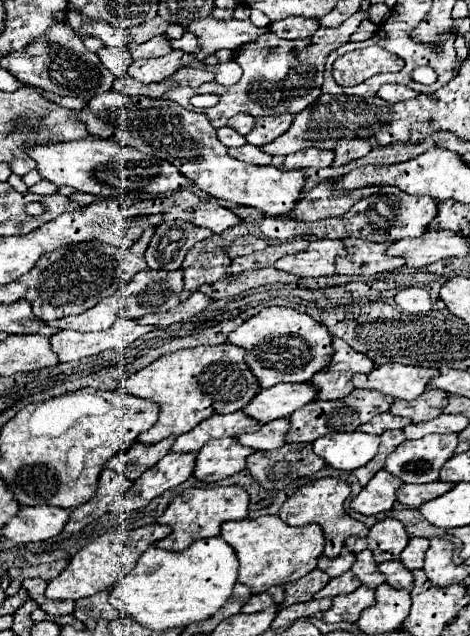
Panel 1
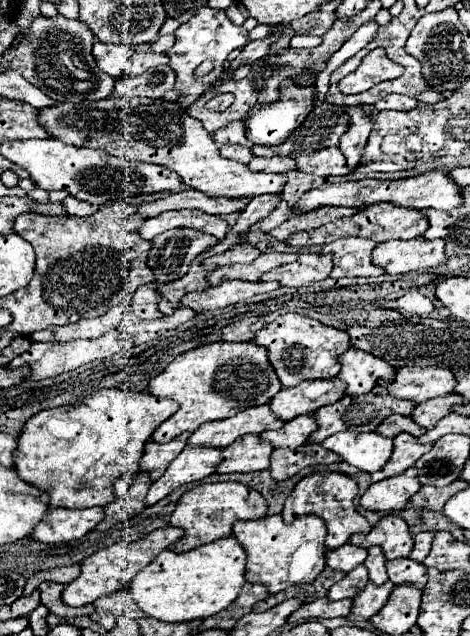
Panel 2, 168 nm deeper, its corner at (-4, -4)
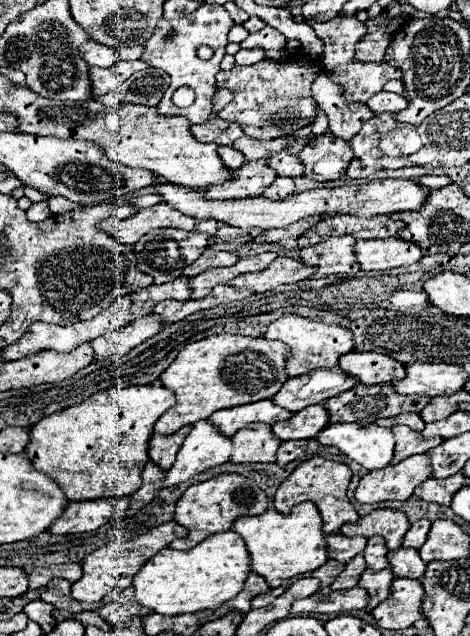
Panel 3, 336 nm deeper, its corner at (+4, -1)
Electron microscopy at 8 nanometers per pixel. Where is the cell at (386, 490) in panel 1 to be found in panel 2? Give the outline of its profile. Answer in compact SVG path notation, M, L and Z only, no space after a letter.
M408 468L394 478L374 482L360 498L360 504L366 510L402 510L420 488L416 470Z

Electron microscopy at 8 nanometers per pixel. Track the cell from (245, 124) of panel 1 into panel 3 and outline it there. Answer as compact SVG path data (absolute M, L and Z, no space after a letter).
M212 117L210 121L206 121L202 125L192 125L190 131L198 141L216 143L216 145L232 145L236 139L240 139L244 135L240 125L222 121L220 117Z

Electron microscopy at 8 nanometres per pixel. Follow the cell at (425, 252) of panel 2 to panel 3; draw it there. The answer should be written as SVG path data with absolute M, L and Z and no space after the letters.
M402 239L356 241L356 259L362 271L386 271L400 265L412 265L422 259L418 245Z

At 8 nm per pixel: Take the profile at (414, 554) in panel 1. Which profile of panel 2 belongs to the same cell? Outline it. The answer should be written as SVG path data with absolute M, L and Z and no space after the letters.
M422 532L422 534L414 536L414 548L410 552L412 560L424 562L424 556L430 552L430 546L432 546L432 536L434 536L434 532Z

